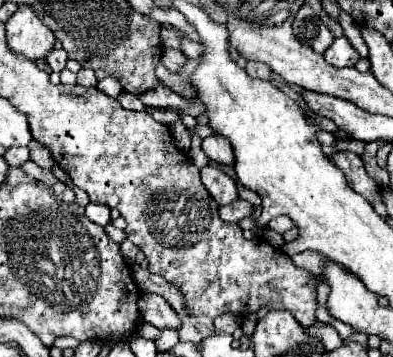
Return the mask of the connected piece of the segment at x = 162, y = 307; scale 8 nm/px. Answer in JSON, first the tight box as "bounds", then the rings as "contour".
{"bounds":[137,291,181,329],"contour":[[[145,291],[145,293],[141,293],[137,307],[139,307],[141,319],[155,325],[157,329],[165,329],[165,327],[179,329],[179,325],[181,325],[177,313],[171,309],[171,305],[161,295]]]}

